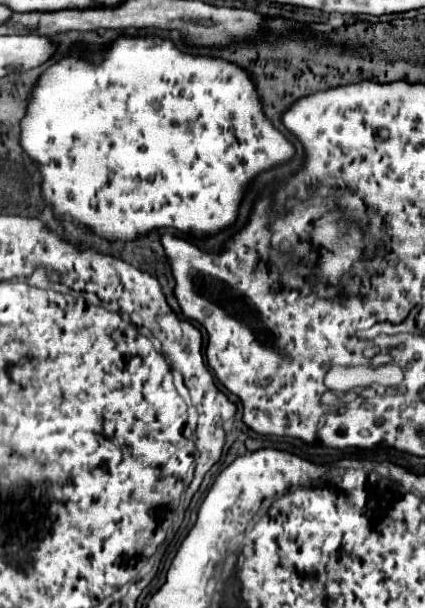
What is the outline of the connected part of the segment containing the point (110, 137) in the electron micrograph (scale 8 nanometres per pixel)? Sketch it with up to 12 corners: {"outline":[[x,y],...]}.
{"outline":[[120,35],[21,146],[97,236],[217,234],[295,154],[245,72]]}

